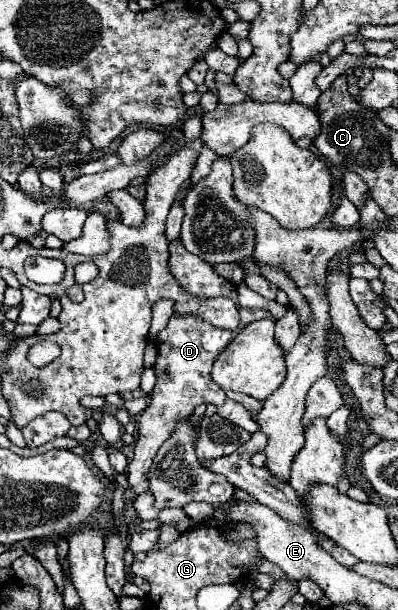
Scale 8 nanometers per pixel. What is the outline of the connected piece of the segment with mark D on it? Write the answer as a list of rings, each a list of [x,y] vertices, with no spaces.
[[[240,307],[238,311],[240,311],[240,327],[236,331],[212,327],[212,325],[204,323],[200,317],[180,317],[180,315],[176,315],[168,321],[166,329],[158,333],[158,341],[156,341],[158,359],[156,359],[156,365],[154,365],[158,381],[156,381],[156,387],[152,391],[150,405],[140,413],[140,419],[138,419],[138,439],[136,439],[136,445],[134,445],[134,457],[128,465],[128,483],[134,489],[134,493],[128,495],[130,499],[136,499],[138,493],[148,491],[146,473],[148,473],[152,461],[154,461],[156,451],[174,433],[174,427],[182,419],[192,415],[196,405],[212,403],[222,417],[244,427],[248,433],[258,431],[258,425],[252,419],[252,413],[246,411],[236,401],[228,399],[226,393],[210,377],[210,367],[212,367],[214,359],[228,347],[228,343],[240,333],[240,329],[244,329],[250,321],[270,317],[266,311],[260,311],[260,309],[242,309]]]

